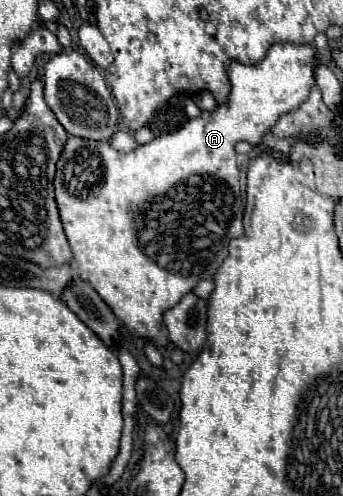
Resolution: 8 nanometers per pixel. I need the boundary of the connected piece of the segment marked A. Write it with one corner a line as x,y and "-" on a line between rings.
277,43
269,48
267,55
263,61
259,61
257,65
241,65
241,63
233,63
229,65
229,77
231,77
231,95
229,95
229,103
223,105
219,103
219,107
215,111
203,111
203,115
199,119
191,119
185,127
181,127
175,133
169,135
161,135
155,137
151,143
147,145
139,145
135,151
131,153
119,153
115,151
109,143
95,143
95,141
87,141
81,137
69,137
63,153
57,161
57,175
55,175
55,197
57,197
57,207
59,207
59,215
61,215
61,223
67,235
67,241
71,245
73,251
73,259
77,263
77,275
83,281
89,281
93,285
93,289
101,295
101,299
113,309
113,313
125,323
125,327
129,329
131,335
137,337
147,337
153,339
157,345
167,345
167,329
163,323
163,311
171,309
173,305
177,305
181,301
181,297
185,293
189,293
201,279
211,279
217,269
221,267
221,263
225,261
225,257
229,255
227,247
231,239
237,239
243,235
243,199
239,193
239,169
237,159
235,157
235,145
239,141
247,141
247,143
261,143
263,135
269,133
269,129
277,123
277,119
285,113
291,113
293,109
297,109
305,97
309,97
311,89
315,87
313,81
313,69
317,69
319,65
319,57
317,57
317,49
313,45
295,45
295,43

